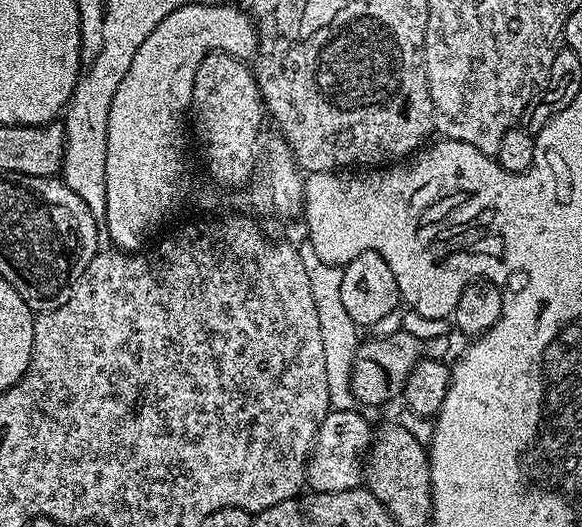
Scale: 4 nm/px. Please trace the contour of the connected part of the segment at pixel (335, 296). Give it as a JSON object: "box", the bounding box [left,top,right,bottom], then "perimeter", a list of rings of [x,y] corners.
{"box":[300,244,358,409],"perimeter":[[[305,244],[300,249],[300,258],[310,279],[310,292],[314,295],[314,307],[318,310],[318,328],[322,330],[322,351],[326,351],[326,383],[328,384],[328,404],[332,409],[356,409],[358,402],[352,390],[352,358],[358,348],[356,333],[358,326],[342,304],[343,268],[318,259],[318,251]]]}

